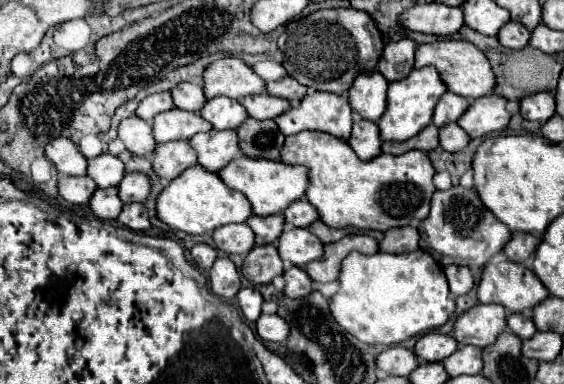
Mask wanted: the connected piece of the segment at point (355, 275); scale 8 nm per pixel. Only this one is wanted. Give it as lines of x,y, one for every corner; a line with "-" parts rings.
414,250
406,254
384,254
376,252
372,256
352,252
342,262
340,272
340,290
330,298
330,310
334,320
360,342
366,344
398,344
412,336
424,334
432,328
438,328
450,320
456,312
456,302
450,294
444,268
424,250

